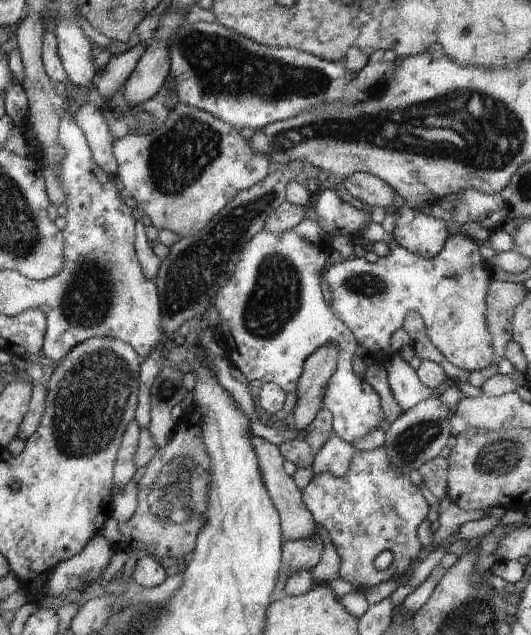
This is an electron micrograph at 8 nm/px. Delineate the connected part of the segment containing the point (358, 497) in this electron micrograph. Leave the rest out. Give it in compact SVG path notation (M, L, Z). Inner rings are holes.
M384 445L371 452L362 452L356 449L350 468L348 468L344 478L336 478L330 472L322 472L318 476L313 476L312 482L302 491L302 500L316 524L320 524L328 531L340 558L338 576L342 580L350 582L355 590L362 590L365 593L372 586L378 586L382 582L396 580L408 574L408 570L421 556L420 550L422 550L423 545L418 539L418 526L428 516L429 505L421 495L421 490L410 481L409 476L404 476L392 468L392 464L386 456ZM384 550L392 552L393 561L387 569L376 570L374 560Z

